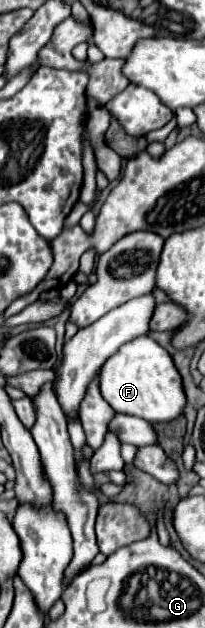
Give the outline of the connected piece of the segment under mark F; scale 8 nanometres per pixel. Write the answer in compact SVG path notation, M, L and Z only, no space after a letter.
M149 335L135 337L105 361L99 371L99 389L103 399L117 413L137 415L145 421L171 421L185 409L181 375L177 373L169 353Z

